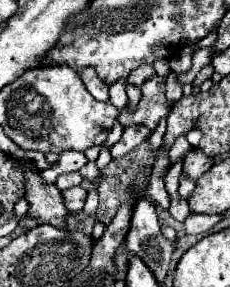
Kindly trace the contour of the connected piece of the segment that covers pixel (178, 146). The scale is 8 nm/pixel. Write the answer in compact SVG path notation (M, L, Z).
M178 137L178 139L174 141L172 149L170 149L170 161L174 163L174 161L180 159L182 155L186 155L190 149L192 149L192 147L190 147L190 143L186 143L186 137Z

